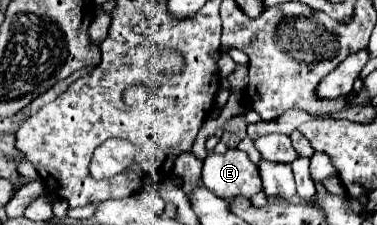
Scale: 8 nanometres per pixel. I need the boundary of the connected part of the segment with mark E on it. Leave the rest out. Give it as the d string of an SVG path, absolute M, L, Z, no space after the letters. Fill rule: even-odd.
M237 147L225 153L211 151L203 161L201 181L217 197L231 199L235 195L251 197L261 191L261 175L249 155Z

